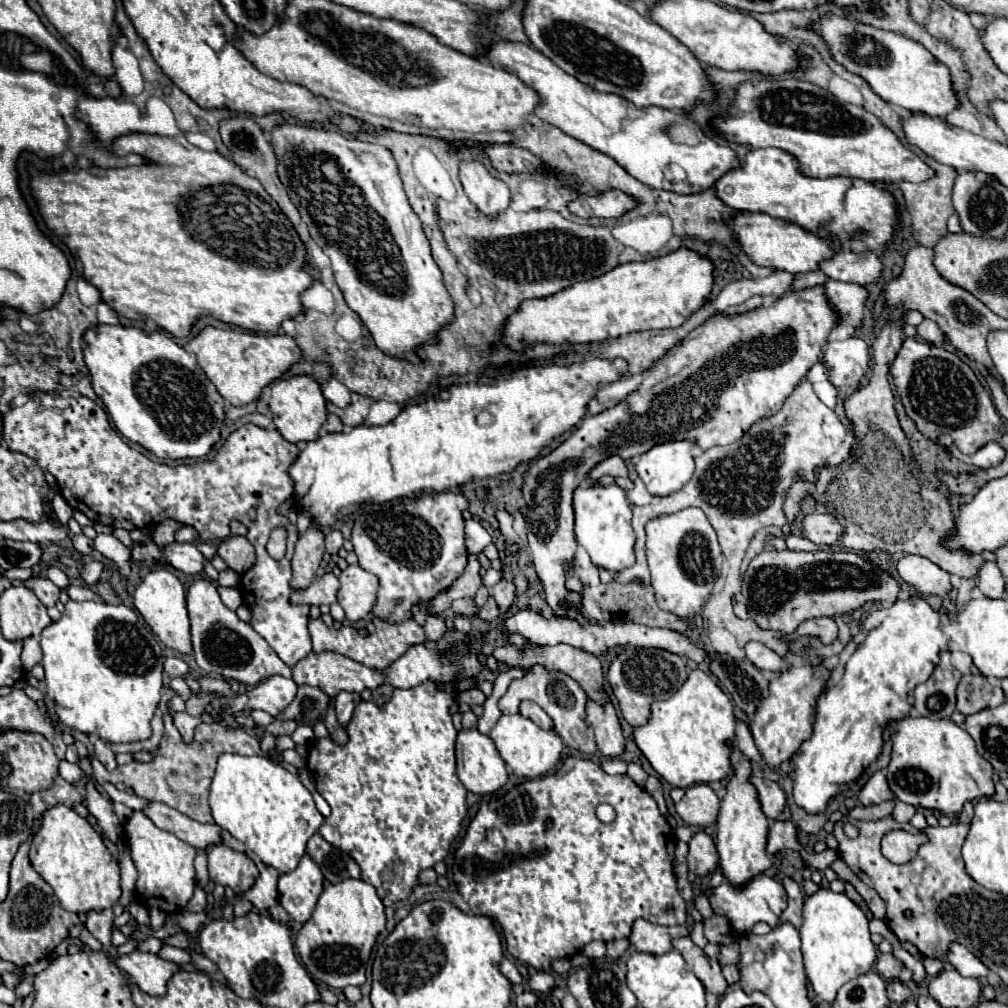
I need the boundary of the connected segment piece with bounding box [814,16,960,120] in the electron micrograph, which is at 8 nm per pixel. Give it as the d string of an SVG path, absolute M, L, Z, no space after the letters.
M824 16L814 28L828 42L830 52L836 58L836 62L844 64L850 72L862 76L872 86L872 90L880 98L884 98L886 102L902 106L902 108L906 108L910 112L928 114L928 116L940 118L940 120L944 120L946 114L950 114L952 110L960 108L960 100L958 100L958 96L956 96L956 92L952 88L952 76L950 76L948 66L942 64L942 62L938 62L922 44L918 44L918 42L914 42L914 40L902 36L902 34L878 30L874 26L866 26L866 24L860 24L856 20L840 18L840 16Z

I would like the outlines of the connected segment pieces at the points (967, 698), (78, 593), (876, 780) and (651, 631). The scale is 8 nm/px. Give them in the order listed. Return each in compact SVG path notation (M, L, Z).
M964 674L960 678L956 698L958 698L958 704L956 704L958 712L962 712L964 716L970 716L984 708L1002 704L1004 692L998 686L992 686L988 678L982 674Z
M68 586L66 588L70 599L76 600L76 602L82 602L82 600L100 600L98 594L94 594L90 588L82 588L82 586Z
M878 770L874 772L866 784L860 788L858 792L858 800L864 804L864 806L872 806L872 804L880 804L880 802L886 802L886 800L892 800L894 794L890 792L888 788L888 782L886 782L886 776Z
M518 610L514 612L510 618L504 620L500 632L504 634L520 634L524 636L528 642L532 644L542 644L542 646L554 646L554 644L570 644L576 648L582 648L586 652L592 652L594 656L600 656L602 652L606 652L608 648L614 646L632 646L632 648L662 648L668 652L674 652L678 656L686 656L690 660L694 660L696 664L706 662L710 658L710 654L696 646L688 636L674 632L674 630L664 630L664 628L650 628L650 626L642 626L636 622L608 622L608 624L592 624L590 620L572 620L572 618L558 618L556 614L552 614L550 618L546 618L544 614L540 614L538 610Z

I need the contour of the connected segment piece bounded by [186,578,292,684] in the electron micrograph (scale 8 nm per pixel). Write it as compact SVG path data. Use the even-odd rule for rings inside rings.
M194 578L186 590L186 608L192 626L192 644L196 664L204 672L216 672L224 678L232 678L244 684L258 684L270 676L286 676L290 678L290 668L276 656L276 652L268 646L268 642L254 632L254 628L242 622L234 610L224 606L214 582L206 578Z

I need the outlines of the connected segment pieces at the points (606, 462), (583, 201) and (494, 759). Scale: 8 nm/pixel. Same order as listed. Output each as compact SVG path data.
M610 456L610 458L604 458L602 462L598 462L598 466L594 466L594 470L590 470L590 478L592 480L600 480L604 474L612 474L612 476L628 476L628 468L626 468L626 462L618 456Z
M604 190L602 194L580 194L568 202L568 210L580 218L620 218L626 210L634 210L634 198L630 194L622 194L622 190Z
M462 728L456 738L456 768L458 768L458 778L466 786L466 790L486 796L494 794L500 786L506 784L506 762L502 762L502 756L498 754L494 742L490 736L480 734L478 728Z

